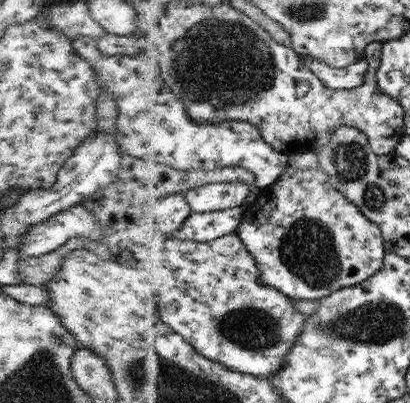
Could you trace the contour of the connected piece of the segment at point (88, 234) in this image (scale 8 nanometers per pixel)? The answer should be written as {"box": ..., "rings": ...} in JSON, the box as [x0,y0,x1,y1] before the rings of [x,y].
{"box":[18,204,101,259],"rings":[[[75,204],[51,215],[43,223],[35,223],[33,227],[29,227],[18,243],[18,259],[45,255],[77,236],[101,240],[100,235],[101,228],[91,212],[82,205]]]}

